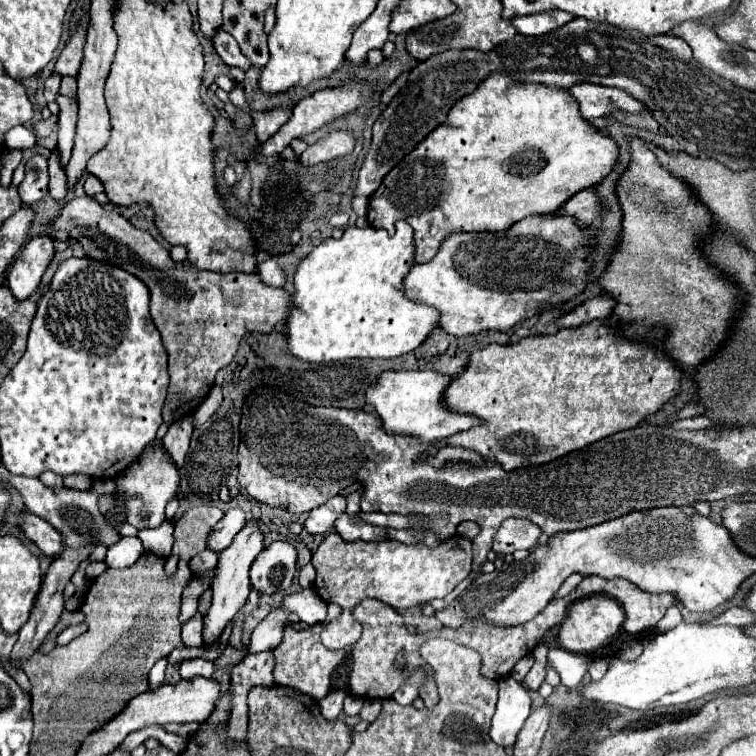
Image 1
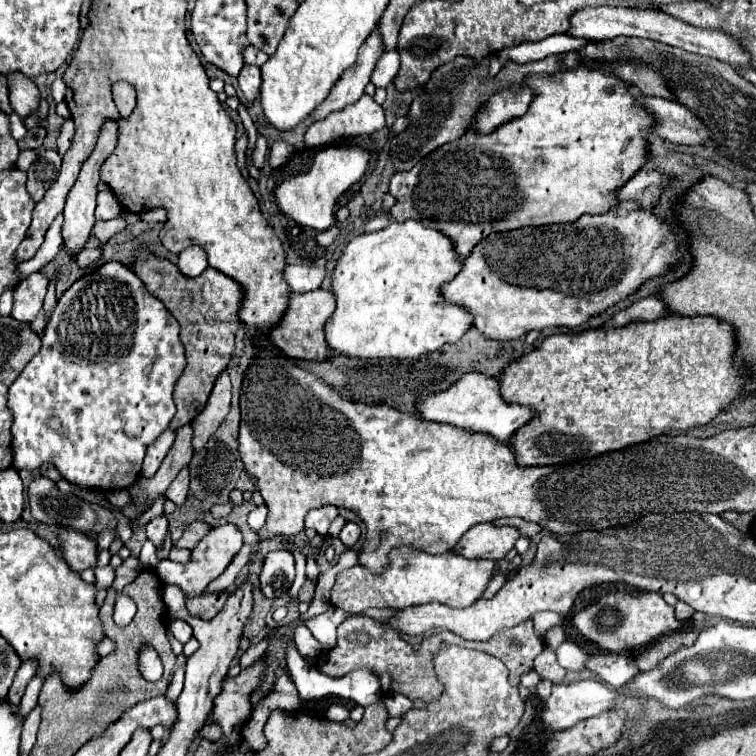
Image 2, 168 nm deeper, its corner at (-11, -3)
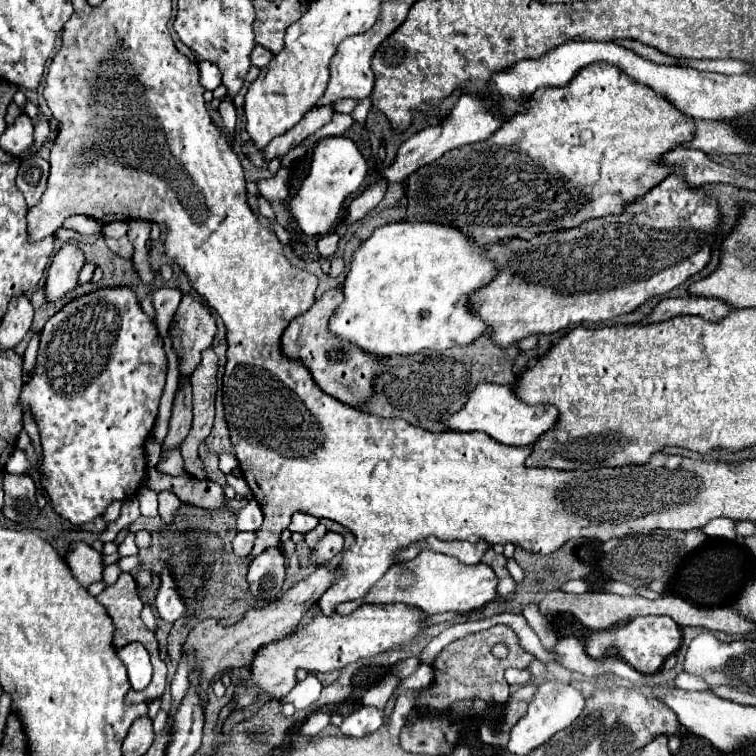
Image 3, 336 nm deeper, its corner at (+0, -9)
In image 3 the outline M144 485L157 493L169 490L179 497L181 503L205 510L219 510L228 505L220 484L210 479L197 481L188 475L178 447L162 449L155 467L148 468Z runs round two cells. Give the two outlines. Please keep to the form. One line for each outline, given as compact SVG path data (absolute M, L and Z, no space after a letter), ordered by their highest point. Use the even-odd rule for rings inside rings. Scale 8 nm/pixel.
M178 447L162 449L161 457L159 457L159 461L154 468L161 474L169 476L188 476L188 472L184 468L181 451Z
M153 467L148 468L144 485L157 493L164 489L169 490L179 497L181 503L201 507L205 510L219 510L228 505L224 488L210 479L197 481L190 475L169 476L161 474Z

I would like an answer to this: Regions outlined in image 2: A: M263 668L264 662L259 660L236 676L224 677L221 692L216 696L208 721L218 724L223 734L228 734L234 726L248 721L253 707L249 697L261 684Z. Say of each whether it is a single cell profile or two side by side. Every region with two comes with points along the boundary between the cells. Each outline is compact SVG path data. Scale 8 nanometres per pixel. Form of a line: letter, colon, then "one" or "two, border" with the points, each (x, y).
A: one

